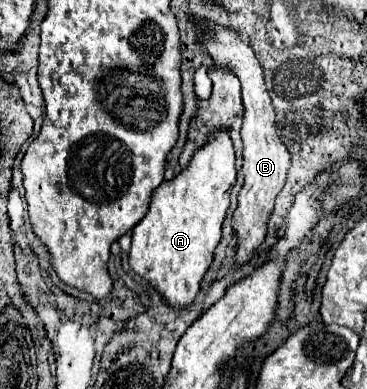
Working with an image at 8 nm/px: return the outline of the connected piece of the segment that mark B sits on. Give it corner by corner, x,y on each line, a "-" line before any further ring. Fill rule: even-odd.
213,26
213,30
205,32
203,36
205,36
203,46
211,54
213,62
221,68
229,68
231,72
235,72
239,82
241,82
241,98
243,98
243,108
245,108
243,130
241,130
243,160
245,160
243,162
245,184
239,190
237,208
233,212
233,232
237,236
235,264
241,268
243,264
247,264
253,258
255,250
265,240
267,222
269,222
269,216
273,212
273,202
285,184
291,160
289,160
289,152
287,152
285,144
277,138
273,104
271,104
271,98
269,98
267,88
265,88
261,64
255,58
251,46
245,44
239,34
235,34
229,28
223,28
223,26

